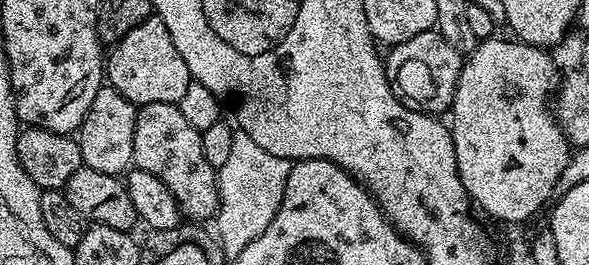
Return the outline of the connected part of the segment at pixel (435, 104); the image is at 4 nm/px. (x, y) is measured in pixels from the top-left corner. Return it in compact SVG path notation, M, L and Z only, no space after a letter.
M436 29L427 31L426 33L418 33L418 37L410 37L410 41L402 41L401 43L397 43L389 51L392 52L390 52L389 55L386 55L384 72L388 78L388 83L392 86L392 91L396 94L396 98L399 99L400 102L404 103L407 107L409 107L411 111L422 111L425 115L434 115L437 117L443 116L443 111L445 114L445 112L451 108L452 98L456 92L456 86L458 85L458 77L460 76L460 69L462 66L461 52L456 51L454 49L454 45L450 45L450 41L446 41L446 37L442 37L439 33L439 30Z

